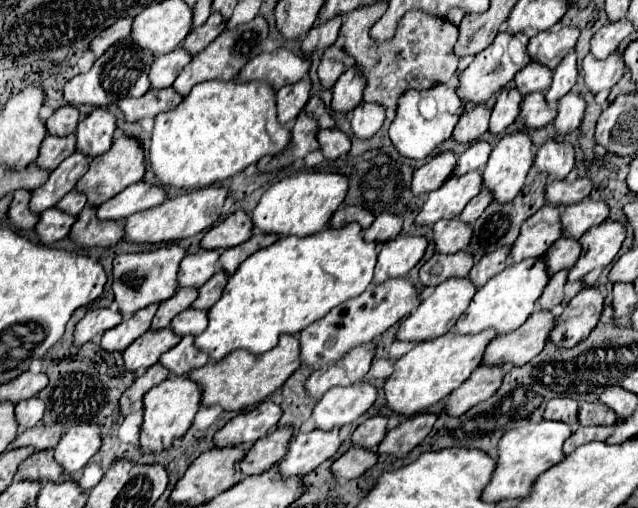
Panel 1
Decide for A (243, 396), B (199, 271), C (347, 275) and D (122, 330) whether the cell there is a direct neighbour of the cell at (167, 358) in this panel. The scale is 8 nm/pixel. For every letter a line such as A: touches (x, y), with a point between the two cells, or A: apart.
A: touches (199, 367)
B: apart
C: touches (200, 350)
D: apart

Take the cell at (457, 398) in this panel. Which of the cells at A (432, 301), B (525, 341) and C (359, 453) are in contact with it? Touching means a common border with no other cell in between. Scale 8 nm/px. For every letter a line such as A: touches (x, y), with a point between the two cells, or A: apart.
A: apart
B: touches (492, 365)
C: apart

